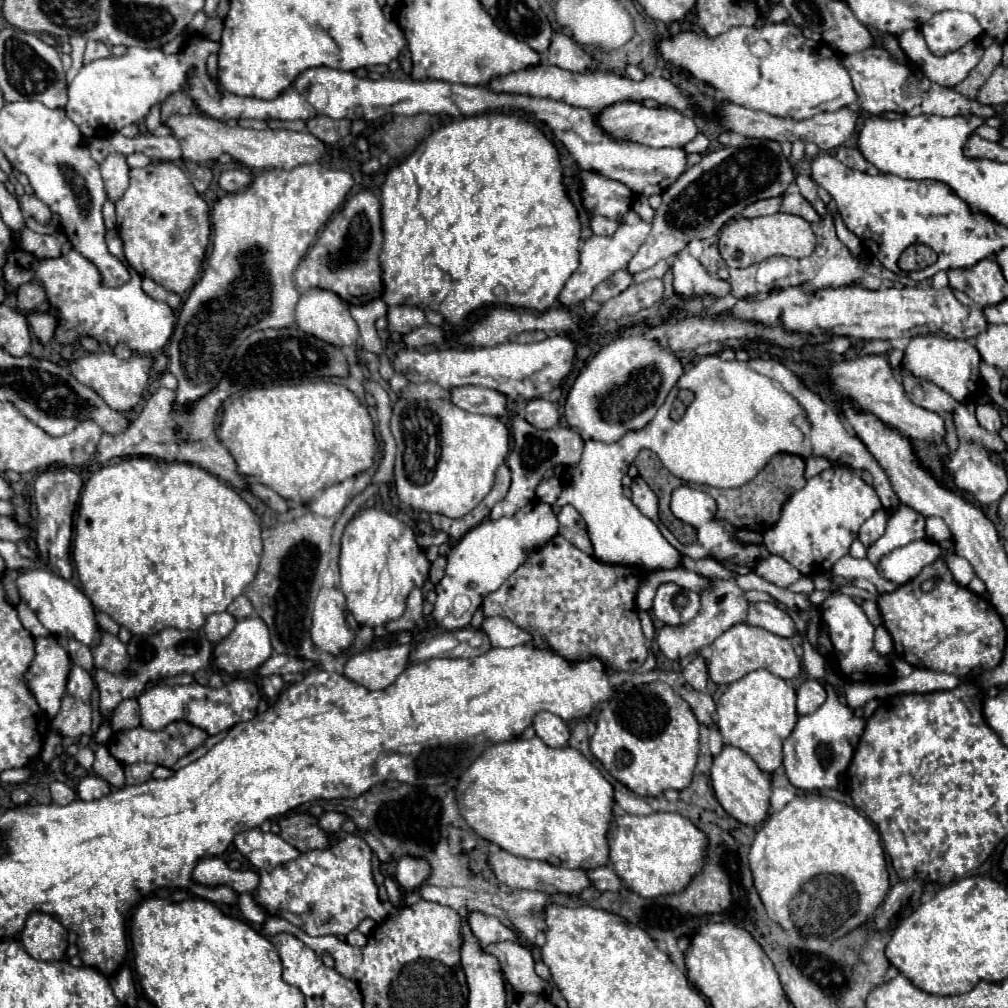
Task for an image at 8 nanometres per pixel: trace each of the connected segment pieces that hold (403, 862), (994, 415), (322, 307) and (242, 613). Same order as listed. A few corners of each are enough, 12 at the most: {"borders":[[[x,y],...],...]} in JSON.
{"borders":[[[404,856],[396,864],[396,882],[412,892],[428,878],[426,860]],[[992,402],[976,404],[980,426],[998,432],[1000,414]],[[308,290],[296,304],[302,332],[350,346],[358,326],[342,300]],[[238,596],[228,612],[236,618],[252,616],[252,604],[246,596]]]}

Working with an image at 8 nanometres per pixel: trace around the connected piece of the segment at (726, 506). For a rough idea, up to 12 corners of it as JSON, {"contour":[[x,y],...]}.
{"contour":[[776,454],[748,484],[708,488],[716,518],[764,534],[806,484],[804,458]]}

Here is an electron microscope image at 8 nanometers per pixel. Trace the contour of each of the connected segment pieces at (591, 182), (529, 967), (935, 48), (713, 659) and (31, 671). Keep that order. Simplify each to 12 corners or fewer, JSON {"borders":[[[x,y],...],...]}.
{"borders":[[[580,174],[588,212],[620,222],[632,204],[628,186]],[[522,944],[484,946],[500,960],[504,978],[518,994],[550,994],[550,982],[534,972]],[[966,12],[922,24],[932,54],[944,56],[982,34]],[[746,622],[718,636],[708,676],[732,684],[760,668],[800,674],[788,638]],[[54,636],[36,638],[26,682],[52,718],[70,658]]]}

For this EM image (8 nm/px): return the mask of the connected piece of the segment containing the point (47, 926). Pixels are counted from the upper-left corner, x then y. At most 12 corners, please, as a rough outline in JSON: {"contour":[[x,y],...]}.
{"contour":[[42,912],[28,916],[20,940],[34,960],[66,954],[68,932]]}

